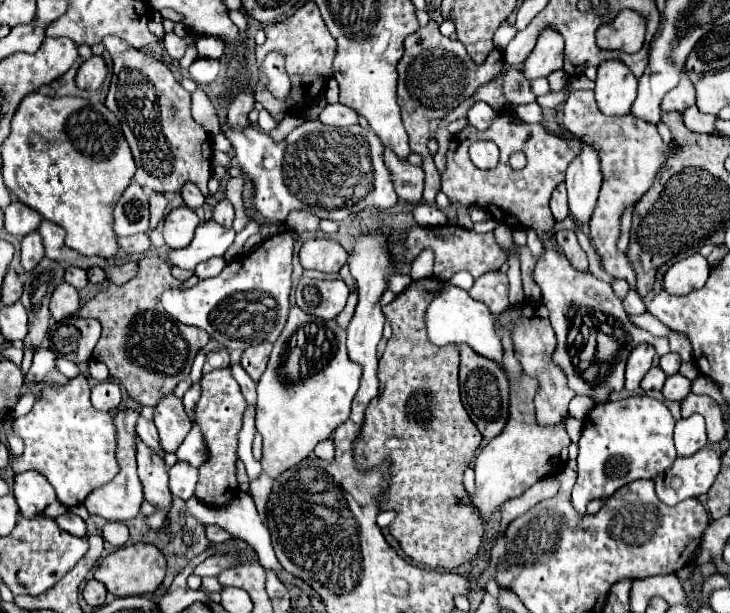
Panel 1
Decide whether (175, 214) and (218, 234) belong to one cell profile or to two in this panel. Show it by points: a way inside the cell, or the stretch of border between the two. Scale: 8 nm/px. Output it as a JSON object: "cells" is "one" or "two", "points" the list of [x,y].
{"cells":"two","points":[[168,249],[183,249],[184,247],[190,245],[192,239],[194,239],[196,229],[200,224]]}

